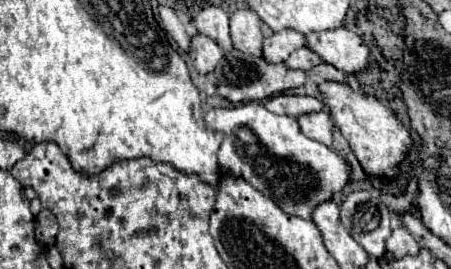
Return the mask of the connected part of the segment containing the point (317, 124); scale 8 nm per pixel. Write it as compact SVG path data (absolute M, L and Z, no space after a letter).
M327 110L313 112L313 114L303 114L303 116L297 118L297 122L299 122L301 132L307 138L323 142L325 146L331 146L335 126L333 126L333 118L331 118L331 114Z

